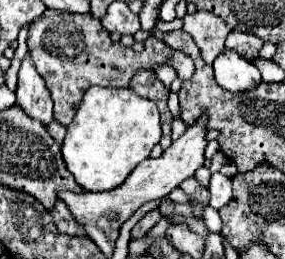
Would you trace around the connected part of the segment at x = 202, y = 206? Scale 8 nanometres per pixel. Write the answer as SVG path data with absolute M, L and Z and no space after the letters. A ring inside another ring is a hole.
M189 177L187 181L183 181L179 187L181 187L185 193L189 193L193 213L195 213L199 219L203 219L203 213L205 213L205 209L209 207L209 191L207 191L207 187L203 187L201 183L197 183L193 177Z

